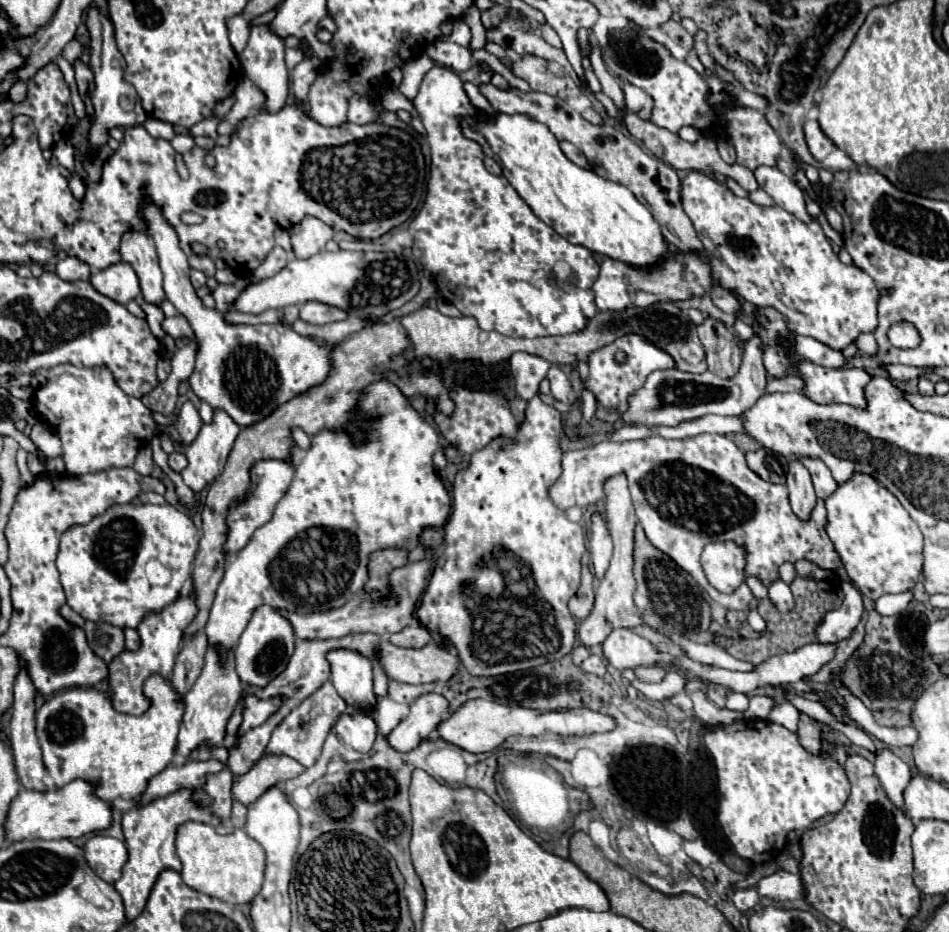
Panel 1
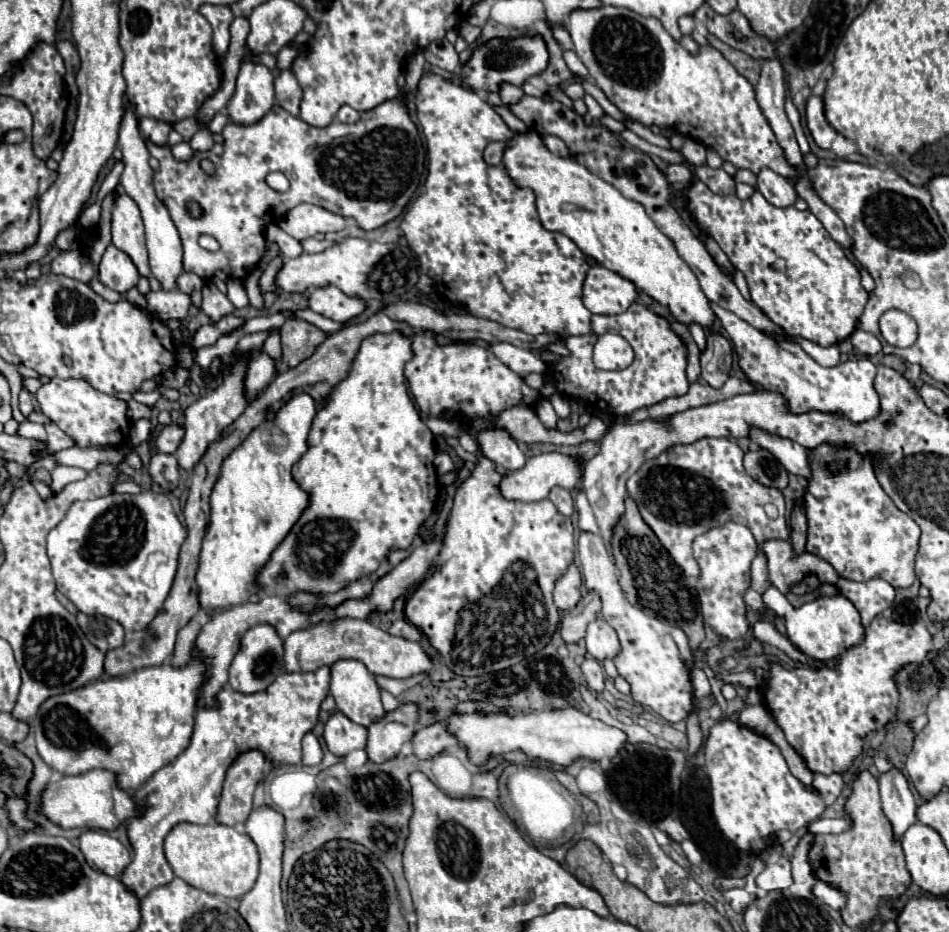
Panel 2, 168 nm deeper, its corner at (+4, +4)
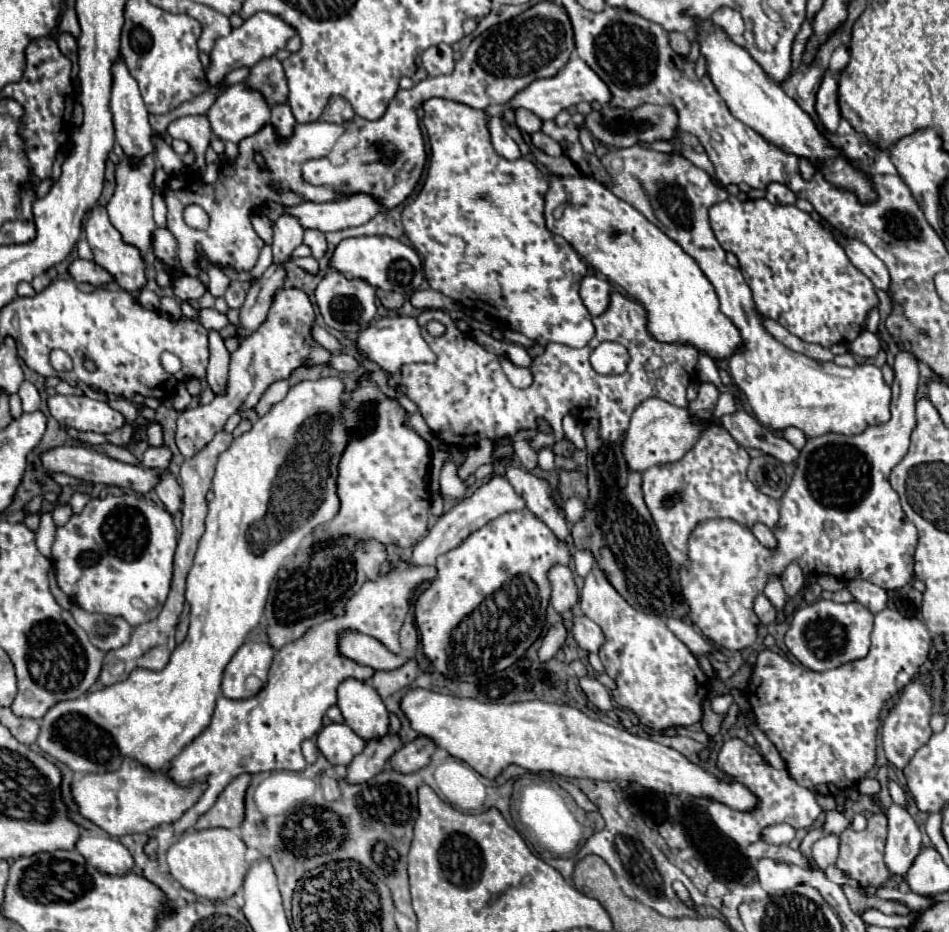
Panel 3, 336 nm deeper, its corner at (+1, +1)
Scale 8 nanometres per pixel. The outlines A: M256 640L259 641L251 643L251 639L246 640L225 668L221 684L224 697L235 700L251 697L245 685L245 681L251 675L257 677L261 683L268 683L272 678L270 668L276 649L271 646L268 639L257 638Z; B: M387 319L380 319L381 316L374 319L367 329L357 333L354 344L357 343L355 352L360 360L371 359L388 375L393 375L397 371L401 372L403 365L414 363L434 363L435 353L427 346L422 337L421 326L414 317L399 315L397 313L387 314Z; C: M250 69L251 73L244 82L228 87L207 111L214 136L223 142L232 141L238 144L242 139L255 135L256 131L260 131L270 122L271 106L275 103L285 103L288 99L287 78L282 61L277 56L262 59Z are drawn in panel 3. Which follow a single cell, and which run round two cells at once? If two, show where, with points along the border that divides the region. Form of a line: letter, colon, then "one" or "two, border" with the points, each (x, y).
A: one
B: one
C: two, border (243, 82), (257, 88), (270, 106)

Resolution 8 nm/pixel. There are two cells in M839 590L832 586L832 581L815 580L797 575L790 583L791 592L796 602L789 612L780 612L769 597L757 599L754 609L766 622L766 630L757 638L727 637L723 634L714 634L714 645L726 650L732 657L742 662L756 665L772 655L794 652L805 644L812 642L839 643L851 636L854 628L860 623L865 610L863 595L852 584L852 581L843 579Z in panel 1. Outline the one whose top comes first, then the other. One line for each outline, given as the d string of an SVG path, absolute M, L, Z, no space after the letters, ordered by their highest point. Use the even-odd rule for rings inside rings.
M797 575L790 583L791 592L796 602L794 608L789 612L780 612L769 597L757 599L754 609L758 611L760 617L766 622L766 630L760 633L757 638L727 637L723 634L714 634L714 645L726 650L732 657L742 662L756 665L766 660L772 655L780 655L794 652L805 644L817 641L816 628L824 620L824 616L832 610L840 608L843 597L836 586L832 586L832 581L815 580Z
M843 579L842 593L843 601L838 610L832 610L824 616L822 623L816 628L817 641L821 643L839 643L851 636L854 628L860 623L862 613L865 610L863 595L860 590L852 584L852 581Z

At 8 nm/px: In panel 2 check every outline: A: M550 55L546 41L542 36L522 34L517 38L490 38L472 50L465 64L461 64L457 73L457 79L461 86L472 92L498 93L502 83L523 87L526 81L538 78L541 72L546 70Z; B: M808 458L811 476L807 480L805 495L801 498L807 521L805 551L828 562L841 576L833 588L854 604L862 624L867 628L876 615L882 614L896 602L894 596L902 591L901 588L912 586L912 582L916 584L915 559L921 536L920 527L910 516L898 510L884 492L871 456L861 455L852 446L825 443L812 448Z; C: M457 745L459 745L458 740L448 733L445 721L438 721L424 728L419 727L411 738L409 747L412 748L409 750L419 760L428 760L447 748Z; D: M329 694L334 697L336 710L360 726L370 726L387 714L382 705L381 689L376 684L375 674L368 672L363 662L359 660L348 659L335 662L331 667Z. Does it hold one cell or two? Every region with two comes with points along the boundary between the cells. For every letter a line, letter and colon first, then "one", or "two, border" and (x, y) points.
A: one
B: two, border (841, 577), (855, 581), (880, 578), (899, 590)
C: one
D: one

